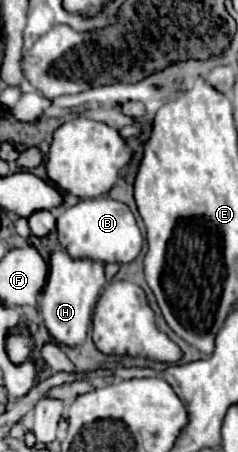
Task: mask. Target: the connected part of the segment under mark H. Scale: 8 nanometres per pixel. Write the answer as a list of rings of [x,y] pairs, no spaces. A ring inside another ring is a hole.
[[[56,249],[50,257],[50,273],[44,287],[42,303],[40,303],[40,315],[42,321],[50,333],[50,337],[68,347],[78,347],[84,343],[90,327],[90,313],[92,305],[96,303],[98,295],[102,293],[102,287],[106,285],[104,265],[90,259],[72,259],[66,251]]]

